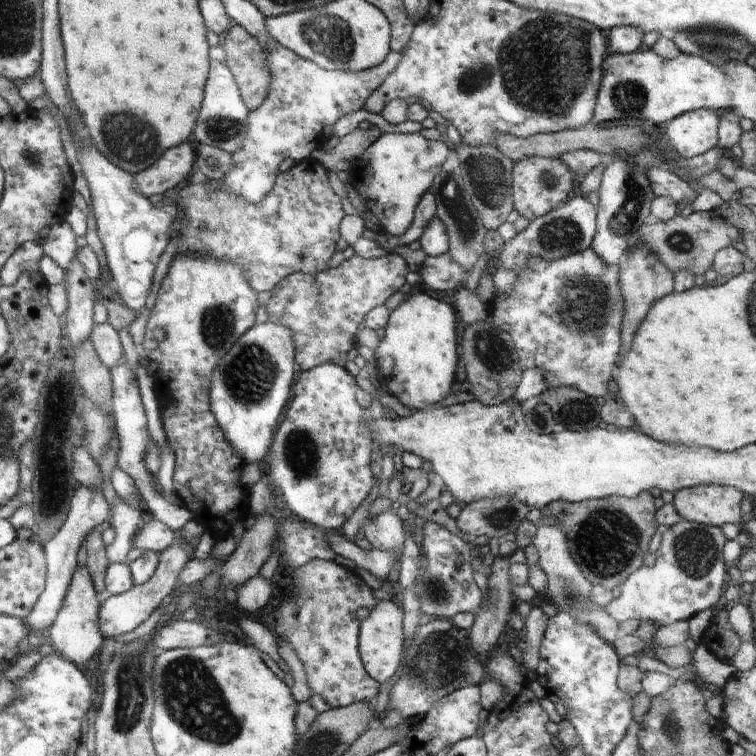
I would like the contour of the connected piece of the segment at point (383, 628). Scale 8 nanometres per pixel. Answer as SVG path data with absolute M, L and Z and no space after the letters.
M386 599L386 602L380 601L376 607L372 608L369 616L361 622L359 631L359 652L362 654L363 664L367 672L380 683L385 683L394 678L396 668L400 666L402 652L406 649L404 644L404 630L402 630L402 610Z

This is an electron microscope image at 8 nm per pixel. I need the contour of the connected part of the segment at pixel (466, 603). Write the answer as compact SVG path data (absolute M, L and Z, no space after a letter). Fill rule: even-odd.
M426 520L419 548L422 554L412 586L420 596L420 610L424 614L432 619L452 620L460 612L476 612L482 608L482 596L470 568L470 548L462 538L450 534L444 526Z

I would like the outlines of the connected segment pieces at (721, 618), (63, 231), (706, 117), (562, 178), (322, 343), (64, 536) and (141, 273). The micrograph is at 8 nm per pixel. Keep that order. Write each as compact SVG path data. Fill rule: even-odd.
M728 605L722 606L714 614L700 644L705 645L720 661L730 662L730 659L740 648L740 636L728 622Z
M67 221L64 224L56 224L45 240L46 254L52 256L62 268L68 270L79 257L77 237Z
M706 108L685 112L661 128L675 152L684 158L703 155L714 148L718 142L716 130L716 111Z
M533 156L516 161L515 206L519 214L530 221L566 203L572 188L574 176L560 159Z
M393 252L387 253L382 258L365 258L354 255L342 260L336 268L324 270L318 274L292 273L270 292L270 300L266 304L268 322L290 328L292 340L296 345L296 364L300 366L301 371L319 367L324 363L340 364L344 368L348 360L346 352L354 344L354 334L358 332L360 322L375 307L384 305L386 298L390 298L396 290L400 290L400 286L406 282L406 274L408 274L406 260L400 254Z
M79 484L66 524L60 529L60 534L57 534L56 538L52 538L45 546L49 568L46 592L42 594L42 598L36 604L34 612L27 618L28 626L32 628L35 634L46 634L56 622L56 618L58 618L58 614L64 606L66 596L68 596L74 574L78 572L78 566L81 566L78 564L78 554L80 554L84 542L98 527L109 525L111 522L110 516L112 516L111 504L106 500L103 490L96 490L92 486L86 488L86 485Z
M84 144L84 148L78 151L78 159L89 183L97 234L104 244L107 262L119 287L119 294L130 309L144 308L152 288L154 268L166 250L168 230L172 234L174 218L168 212L154 207L149 198L144 198L136 190L132 175L108 160L95 144Z

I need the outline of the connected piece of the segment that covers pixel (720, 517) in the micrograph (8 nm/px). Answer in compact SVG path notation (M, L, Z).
M702 484L700 486L684 488L682 491L674 493L673 505L682 519L697 522L705 525L721 527L723 524L740 524L742 512L740 512L740 502L742 502L742 492L731 486L716 486Z

